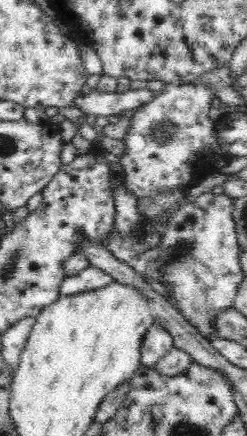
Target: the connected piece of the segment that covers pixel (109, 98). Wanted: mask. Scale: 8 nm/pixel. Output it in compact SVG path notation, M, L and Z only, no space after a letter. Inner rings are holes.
M148 88L129 89L124 92L98 93L95 89L89 94L81 94L74 99L74 105L86 115L108 117L108 115L124 115L130 110L137 110L145 103L150 103L156 92Z

